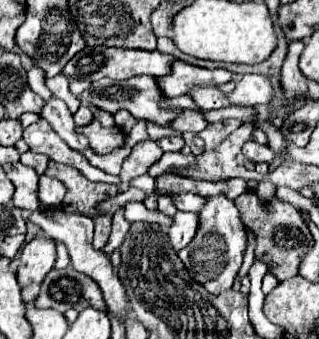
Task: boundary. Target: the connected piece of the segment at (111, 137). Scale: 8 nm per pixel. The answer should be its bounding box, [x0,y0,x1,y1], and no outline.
[76,119,124,153]

